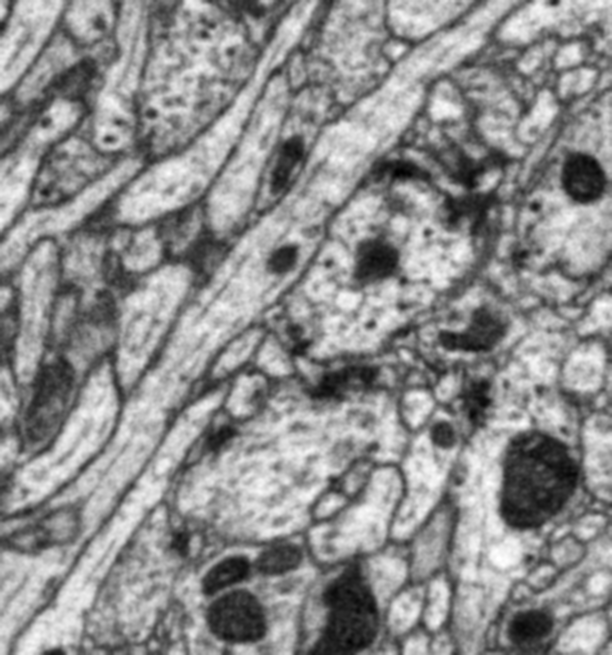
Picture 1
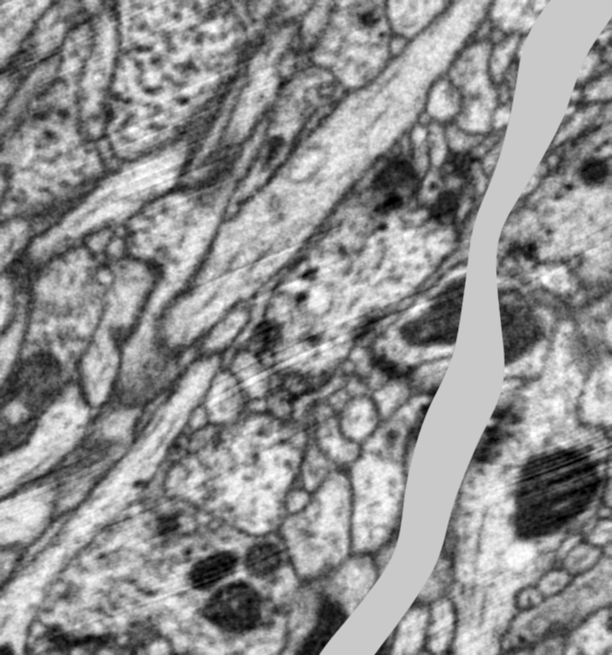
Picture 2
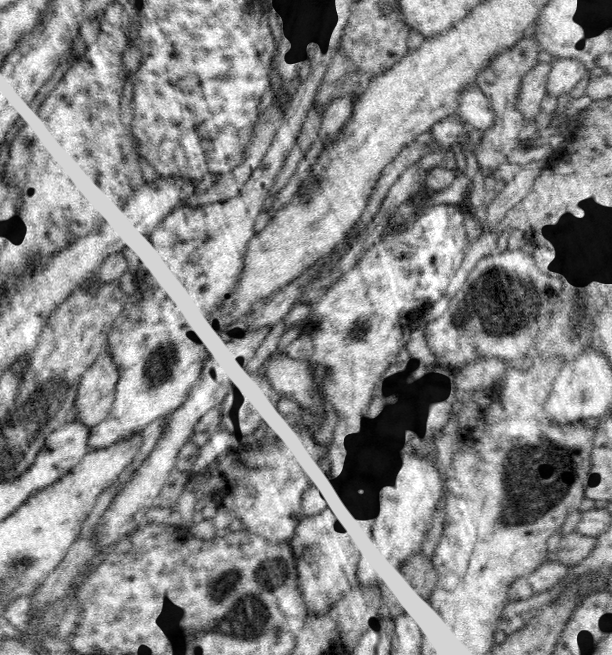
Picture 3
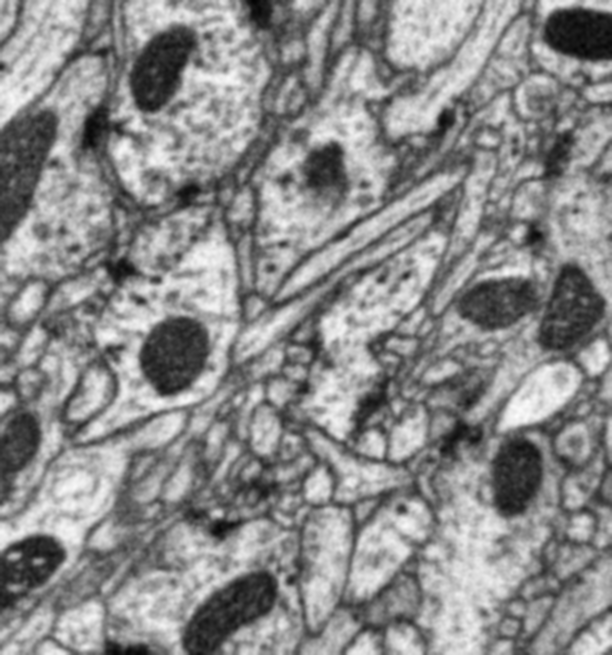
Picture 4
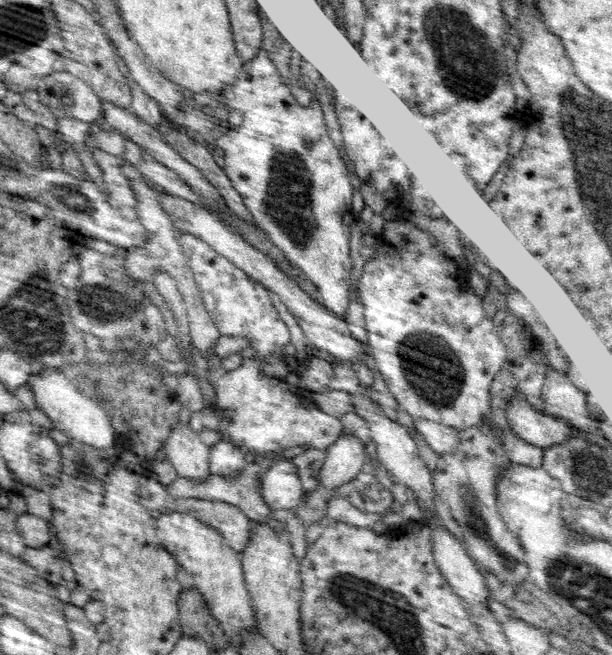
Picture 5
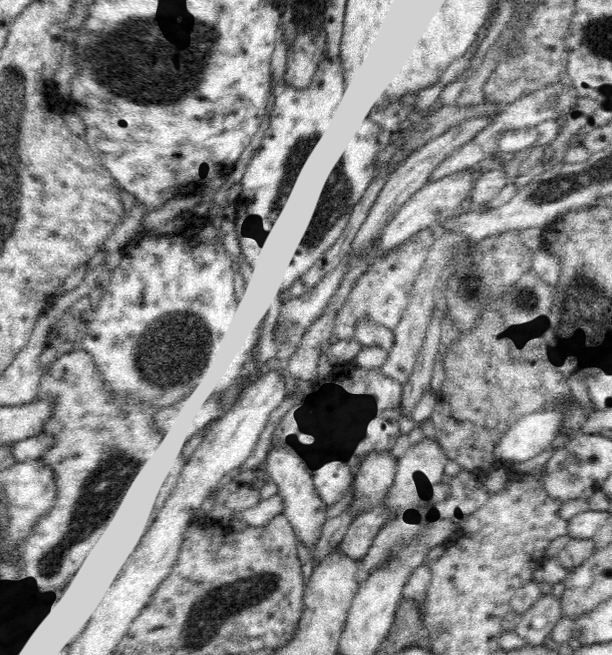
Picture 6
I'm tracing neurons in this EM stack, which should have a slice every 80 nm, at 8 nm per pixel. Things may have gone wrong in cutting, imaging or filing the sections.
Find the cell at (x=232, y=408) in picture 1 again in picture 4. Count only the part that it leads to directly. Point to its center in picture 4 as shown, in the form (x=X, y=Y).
(x=264, y=429)

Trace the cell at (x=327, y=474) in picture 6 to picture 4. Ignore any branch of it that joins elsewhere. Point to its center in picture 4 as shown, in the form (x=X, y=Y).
(x=317, y=488)

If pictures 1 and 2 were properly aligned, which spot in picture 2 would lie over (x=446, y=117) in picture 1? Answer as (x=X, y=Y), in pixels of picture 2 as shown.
(x=440, y=108)

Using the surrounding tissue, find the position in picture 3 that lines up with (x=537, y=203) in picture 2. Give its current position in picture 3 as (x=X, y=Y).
(x=536, y=194)

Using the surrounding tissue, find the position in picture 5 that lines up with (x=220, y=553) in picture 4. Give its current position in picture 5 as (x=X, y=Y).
(x=389, y=558)

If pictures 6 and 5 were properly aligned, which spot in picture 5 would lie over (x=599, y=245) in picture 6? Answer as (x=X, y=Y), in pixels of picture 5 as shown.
(x=19, y=252)

